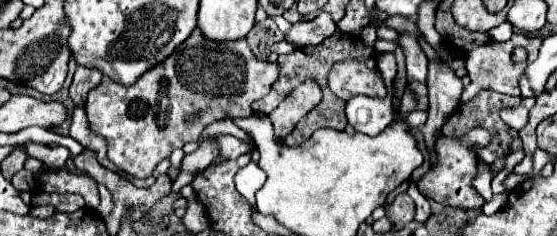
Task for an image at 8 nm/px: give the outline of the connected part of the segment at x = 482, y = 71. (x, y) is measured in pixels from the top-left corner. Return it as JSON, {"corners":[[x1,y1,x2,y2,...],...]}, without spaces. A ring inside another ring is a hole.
{"corners":[[515,32,507,42,503,44,487,44,487,46,479,46,479,48,473,48,465,62,467,62,467,72,469,72,469,78,471,78,471,84,465,86,465,92,463,92,463,98,461,102,467,102,471,100,473,96,477,96,481,90,495,90,495,92,501,92,501,94,507,94,507,96,519,96,519,86,517,86,517,76,519,72,525,70,525,64,515,64,511,60,511,52,521,46,527,50,527,60,535,60,537,58,537,52,539,52,539,46,541,46,541,38,533,38,533,36,527,36,527,34,521,34,521,32]]}

